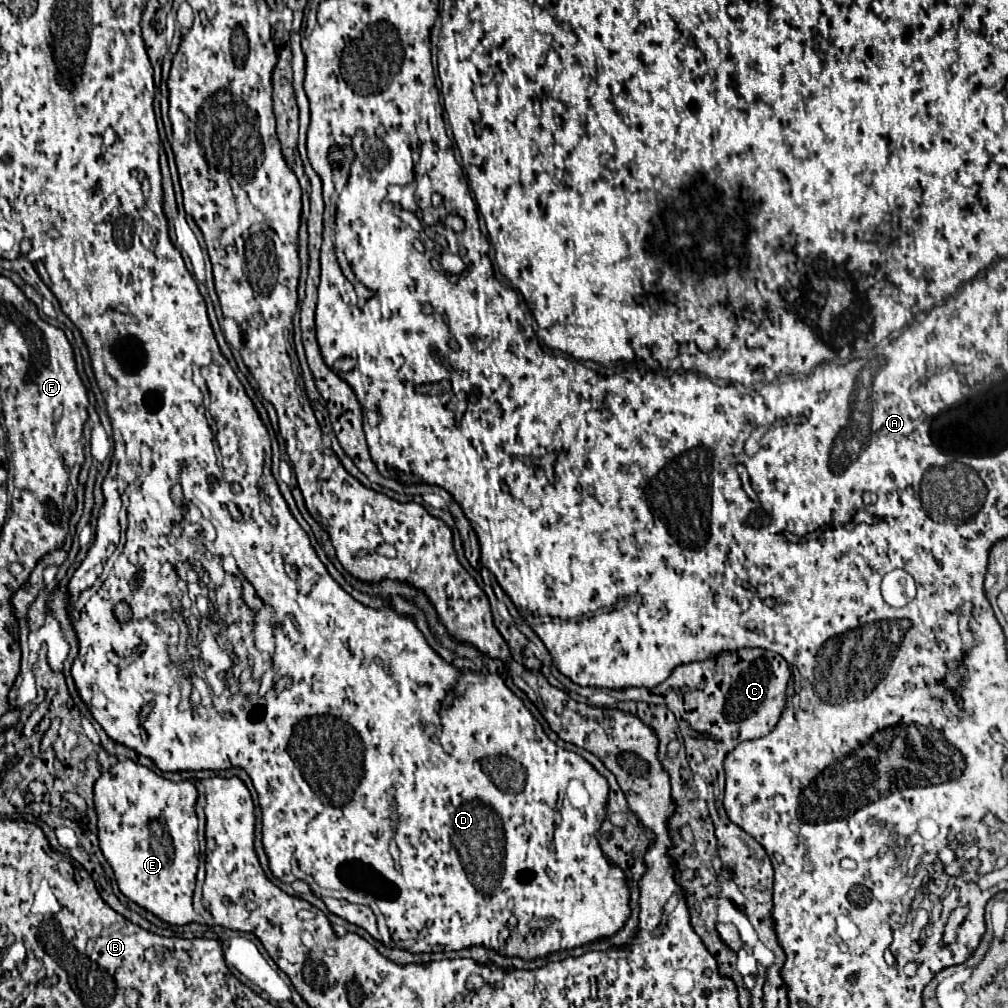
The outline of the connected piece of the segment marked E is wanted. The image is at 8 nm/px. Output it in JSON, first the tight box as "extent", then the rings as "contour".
{"extent":[95,760,201,926],"contour":[[[133,760],[117,762],[95,782],[99,846],[115,872],[119,890],[171,926],[195,922],[191,898],[201,860],[195,814],[197,798],[191,790],[181,792],[179,788],[179,784],[157,776]]]}

